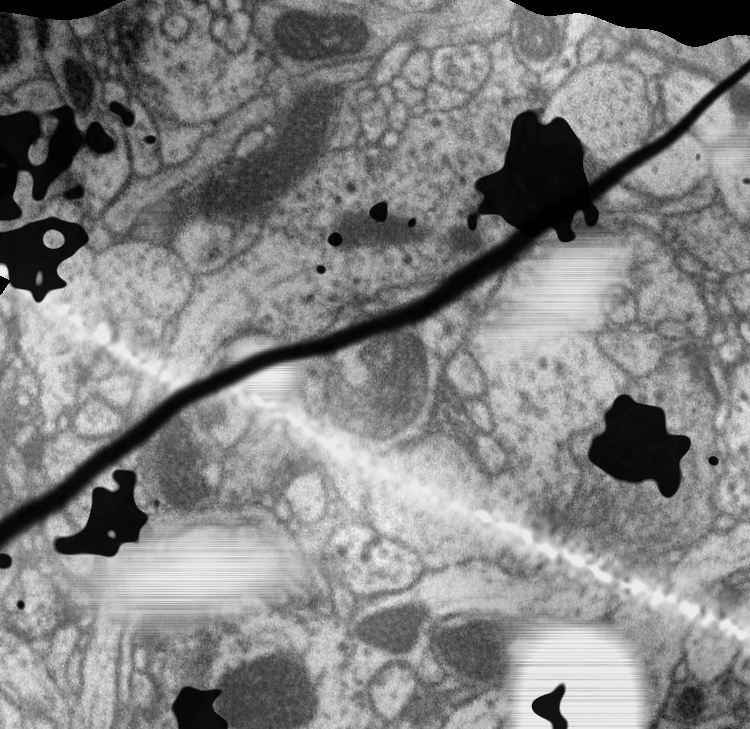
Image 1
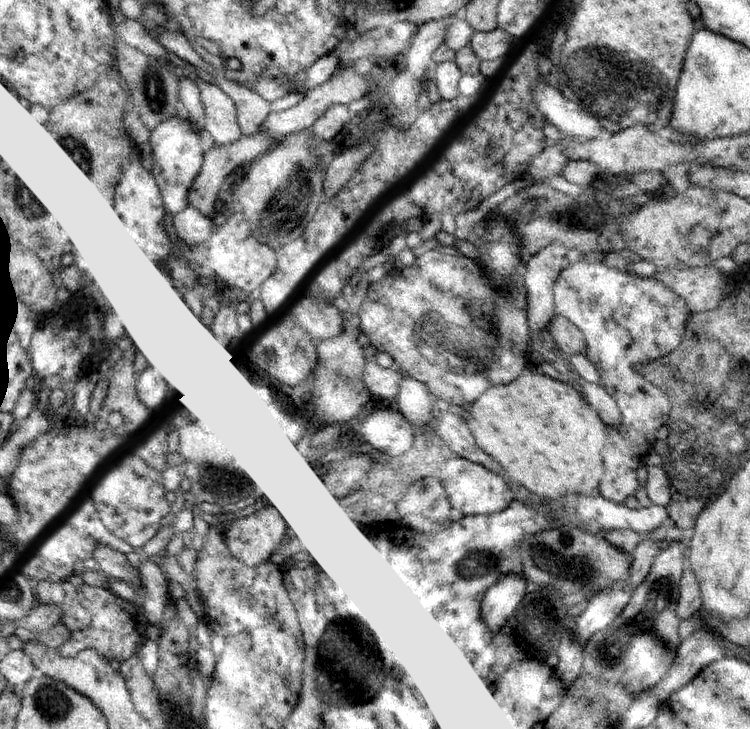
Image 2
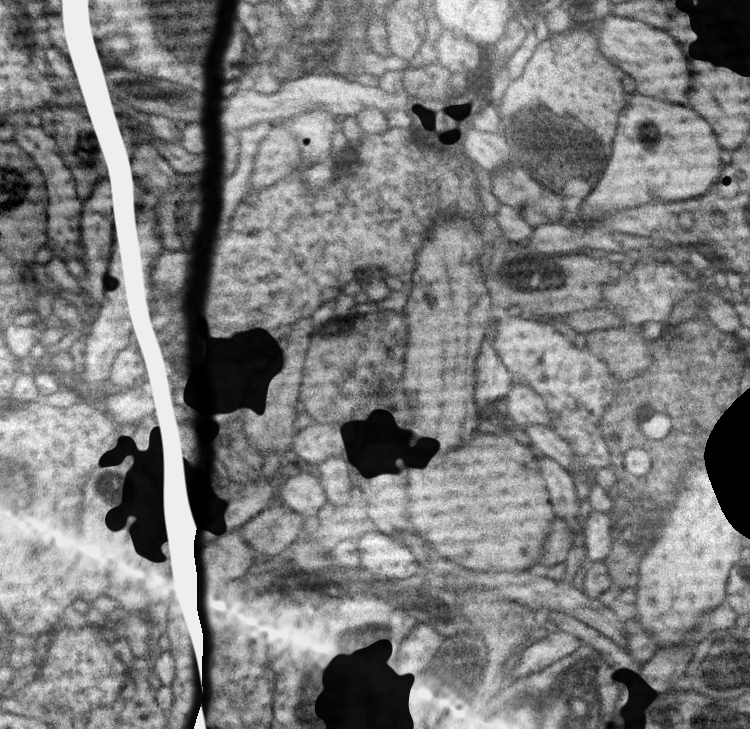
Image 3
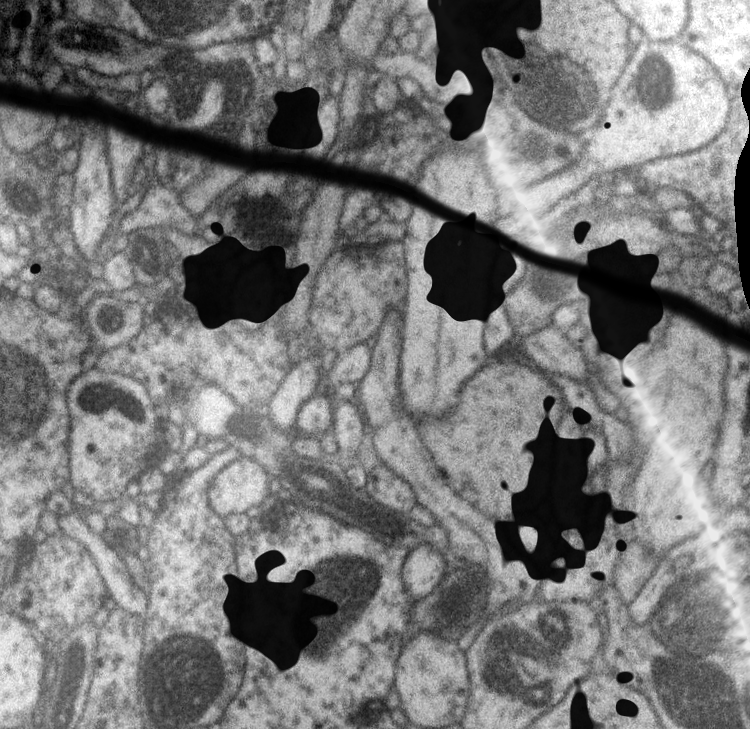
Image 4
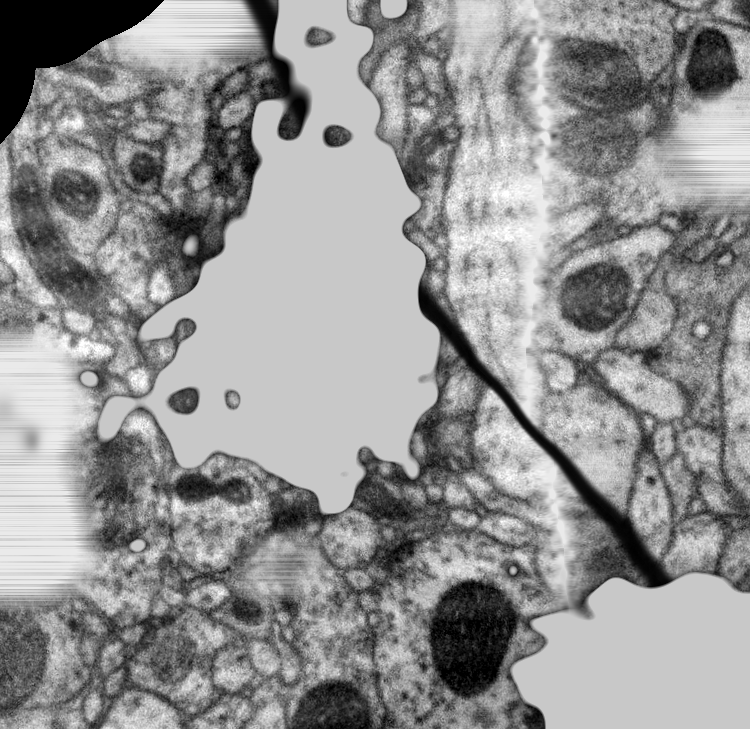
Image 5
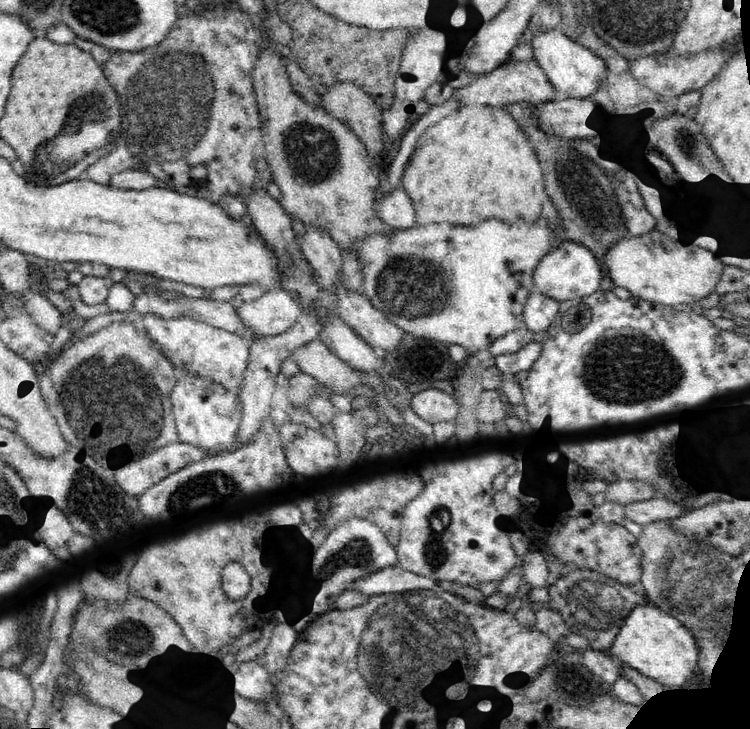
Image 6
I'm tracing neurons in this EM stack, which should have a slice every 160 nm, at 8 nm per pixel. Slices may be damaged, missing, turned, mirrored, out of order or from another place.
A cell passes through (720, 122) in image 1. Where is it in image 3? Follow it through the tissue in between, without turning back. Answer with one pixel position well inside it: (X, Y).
(661, 69)

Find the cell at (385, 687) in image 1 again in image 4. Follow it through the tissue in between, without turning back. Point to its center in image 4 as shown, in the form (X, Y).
(423, 569)

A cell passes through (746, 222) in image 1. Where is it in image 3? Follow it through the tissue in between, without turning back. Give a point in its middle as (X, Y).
(721, 93)

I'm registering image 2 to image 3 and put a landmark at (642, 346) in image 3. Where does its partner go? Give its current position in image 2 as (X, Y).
(699, 285)

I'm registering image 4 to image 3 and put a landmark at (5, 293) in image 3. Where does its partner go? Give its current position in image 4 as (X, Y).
(7, 195)

